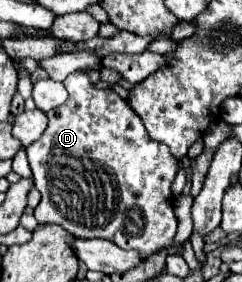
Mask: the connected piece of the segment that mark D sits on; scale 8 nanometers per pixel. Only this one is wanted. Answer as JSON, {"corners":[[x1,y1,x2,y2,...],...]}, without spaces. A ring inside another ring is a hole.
{"corners":[[72,72,68,78,64,80,64,86,68,90,68,100,64,104,60,104,56,110,50,110,48,112,48,128,46,132,42,134,40,140,36,140,34,144,30,144,26,148,26,156,28,156,28,162,30,162,30,168,32,168,32,180,34,180,34,186,40,190,42,194,42,200,40,204,36,206,34,210,34,216,40,224,58,224,58,226,64,226,66,232,70,232,72,236,76,238,106,238,110,242,114,242,116,246,124,248,124,250,138,250,140,258,148,258,156,252,160,252,162,248,168,250,168,254,182,254,182,244,178,244,174,240,176,236,176,226,178,226,178,220,174,216,174,210,172,210,172,190,170,190,170,184,176,176,176,170,178,170,178,160,170,154,168,146,152,140,140,120,140,116,128,106,126,100,122,100,114,90,102,90,102,88,96,88,90,78,82,72]]}

